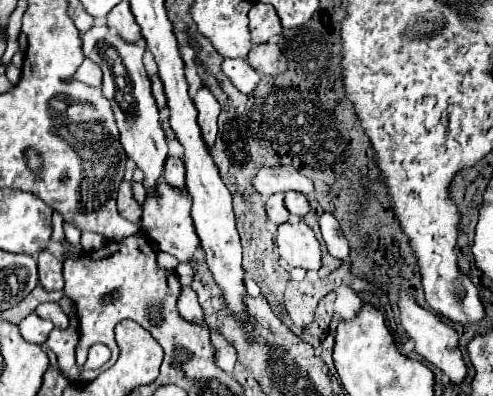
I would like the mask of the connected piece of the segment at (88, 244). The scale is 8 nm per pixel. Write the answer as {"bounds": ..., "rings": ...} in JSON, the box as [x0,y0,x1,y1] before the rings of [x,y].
{"bounds":[81,232,107,252],"rings":[[[82,232],[81,244],[86,252],[98,250],[106,244],[107,240],[98,233]]]}

